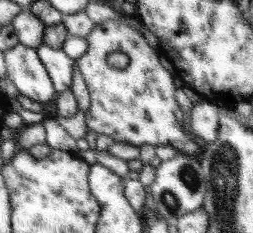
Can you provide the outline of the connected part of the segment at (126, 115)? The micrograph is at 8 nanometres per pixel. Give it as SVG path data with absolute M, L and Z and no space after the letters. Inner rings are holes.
M109 19L103 23L95 24L95 27L86 37L87 51L82 57L77 59L77 66L83 76L84 82L88 87L90 97L90 108L85 112L85 123L89 130L103 135L109 135L117 142L128 143L131 145L172 145L181 153L192 155L199 158L203 147L199 146L196 139L190 138L185 134L183 124L183 111L179 108L175 100L175 75L169 73L160 63L161 54L156 52L143 34L136 28L122 23L118 20ZM121 51L129 56L127 67L111 67L107 63L109 53Z

